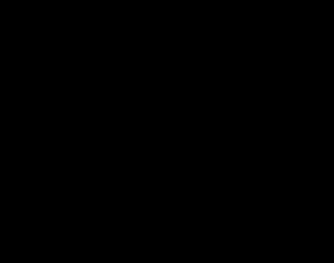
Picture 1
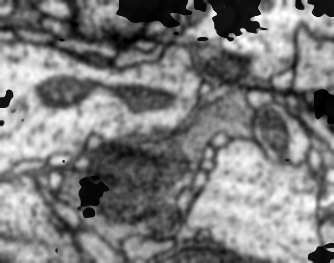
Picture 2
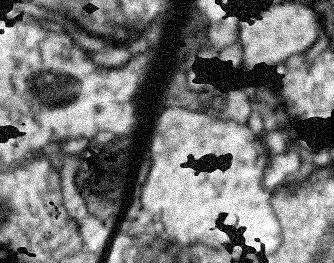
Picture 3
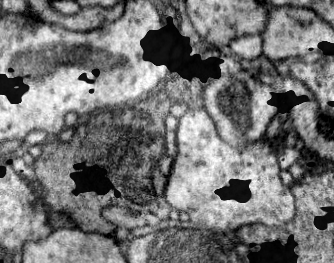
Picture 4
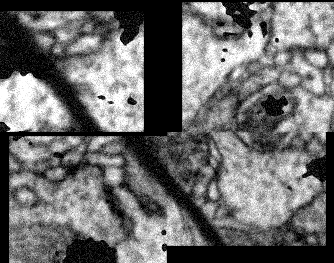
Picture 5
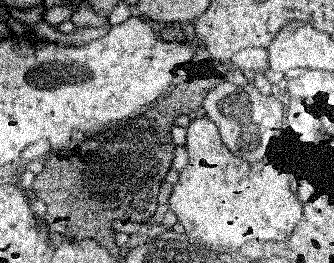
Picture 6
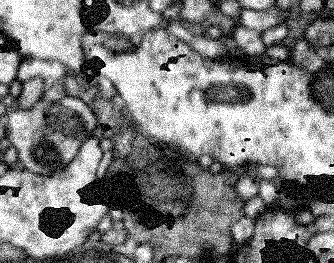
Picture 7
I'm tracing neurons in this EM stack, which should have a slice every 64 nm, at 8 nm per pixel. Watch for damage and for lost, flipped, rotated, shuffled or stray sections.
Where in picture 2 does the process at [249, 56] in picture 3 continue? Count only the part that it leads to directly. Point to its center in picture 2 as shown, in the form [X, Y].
[322, 64]

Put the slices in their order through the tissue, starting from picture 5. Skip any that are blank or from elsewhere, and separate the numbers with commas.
5, 7, 6, 4, 2, 3

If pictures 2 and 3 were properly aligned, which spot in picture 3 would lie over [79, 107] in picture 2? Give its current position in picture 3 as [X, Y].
[80, 105]

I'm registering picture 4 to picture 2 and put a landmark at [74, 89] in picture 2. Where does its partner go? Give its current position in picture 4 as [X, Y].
[33, 64]

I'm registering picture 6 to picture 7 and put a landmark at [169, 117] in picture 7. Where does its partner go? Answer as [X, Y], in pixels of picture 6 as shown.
[117, 96]

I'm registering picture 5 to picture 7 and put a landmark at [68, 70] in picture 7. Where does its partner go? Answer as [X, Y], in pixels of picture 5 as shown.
[275, 56]

